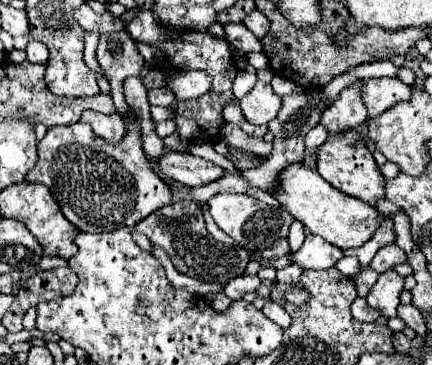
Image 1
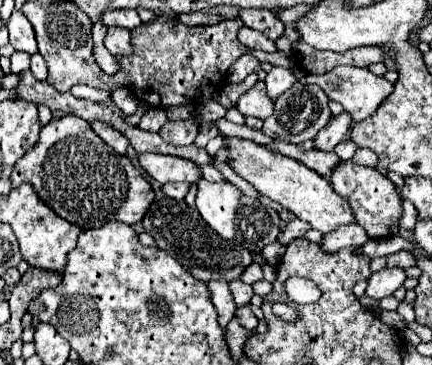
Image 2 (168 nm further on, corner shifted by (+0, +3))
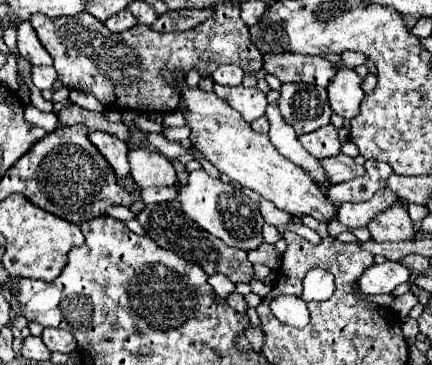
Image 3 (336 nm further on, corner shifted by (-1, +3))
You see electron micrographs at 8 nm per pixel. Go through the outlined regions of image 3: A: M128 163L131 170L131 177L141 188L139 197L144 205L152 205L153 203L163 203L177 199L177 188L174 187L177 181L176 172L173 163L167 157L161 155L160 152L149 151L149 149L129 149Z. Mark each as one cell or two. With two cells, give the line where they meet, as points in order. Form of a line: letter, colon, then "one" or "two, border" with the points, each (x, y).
A: two, border (173, 186), (152, 185), (141, 189)

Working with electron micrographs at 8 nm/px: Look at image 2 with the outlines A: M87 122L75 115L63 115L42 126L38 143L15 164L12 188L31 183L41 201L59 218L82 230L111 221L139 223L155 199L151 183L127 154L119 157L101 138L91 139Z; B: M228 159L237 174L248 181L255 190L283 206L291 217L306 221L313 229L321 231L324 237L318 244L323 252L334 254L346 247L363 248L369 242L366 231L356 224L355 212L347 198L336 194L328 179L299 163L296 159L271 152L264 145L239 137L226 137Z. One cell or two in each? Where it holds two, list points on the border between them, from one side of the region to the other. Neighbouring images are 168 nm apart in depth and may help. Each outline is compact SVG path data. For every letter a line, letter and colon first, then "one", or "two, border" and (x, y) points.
A: one
B: two, border (355, 224), (343, 224), (324, 235)

